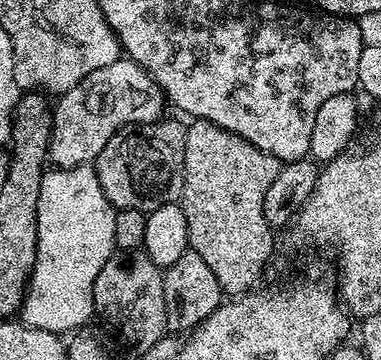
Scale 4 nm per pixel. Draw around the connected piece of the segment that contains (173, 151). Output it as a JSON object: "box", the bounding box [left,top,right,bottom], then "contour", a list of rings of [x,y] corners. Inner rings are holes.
{"box":[95,118,187,213],"contour":[[[160,118],[157,123],[122,127],[109,137],[109,145],[105,145],[95,158],[95,172],[112,207],[149,213],[161,205],[176,202],[182,196],[187,128],[182,122],[179,124],[177,120],[167,118]]]}

